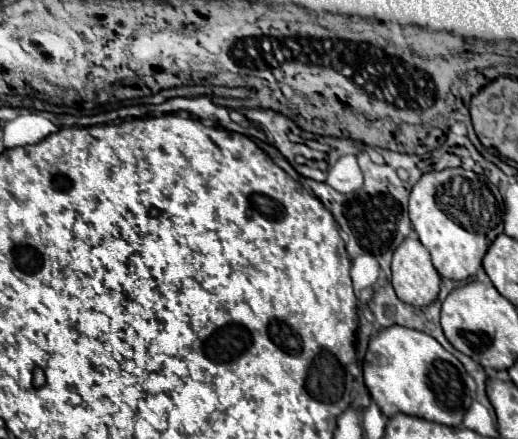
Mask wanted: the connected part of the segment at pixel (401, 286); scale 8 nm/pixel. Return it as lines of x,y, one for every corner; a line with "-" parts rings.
405,238
397,246
391,272
391,282
399,300
411,306
427,306
437,298
441,276
433,268
431,256
419,238

